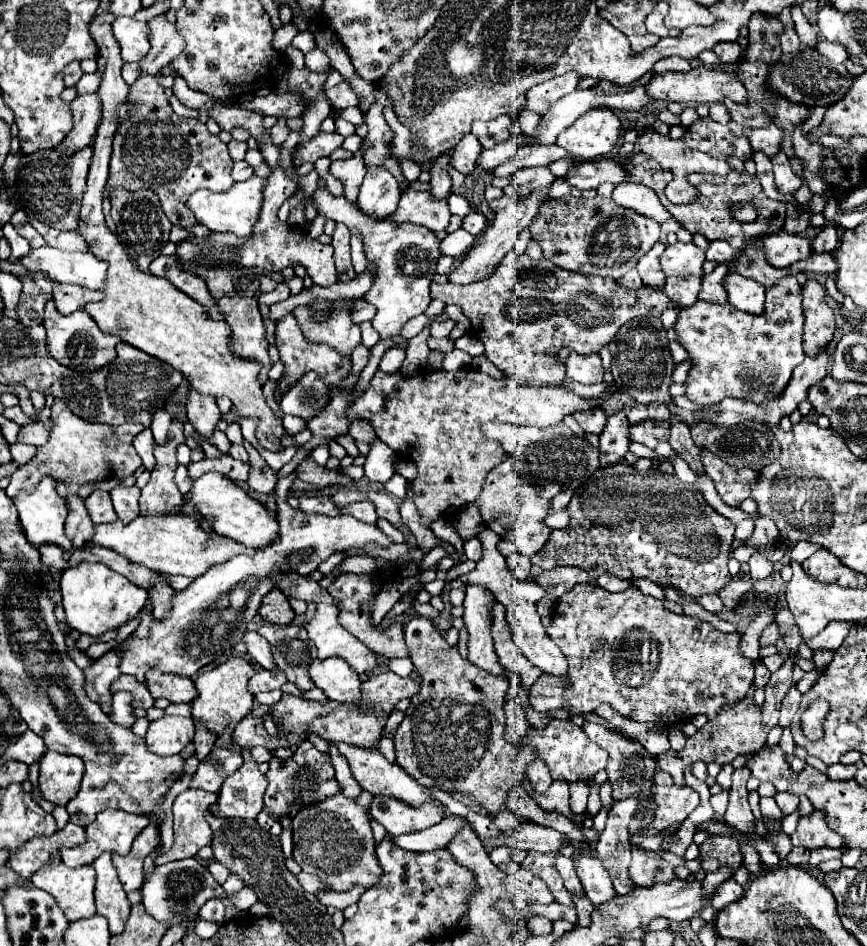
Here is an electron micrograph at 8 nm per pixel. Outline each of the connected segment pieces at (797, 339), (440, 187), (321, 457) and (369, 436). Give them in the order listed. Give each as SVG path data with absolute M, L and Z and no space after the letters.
M785 277L777 281L773 287L767 287L765 293L765 309L761 315L741 313L733 309L731 305L721 303L707 303L697 301L691 307L679 309L675 333L677 341L687 349L689 359L693 363L687 379L685 379L685 395L687 399L699 403L699 405L715 405L725 397L735 399L747 399L751 393L761 393L763 397L779 397L785 387L789 385L793 369L801 363L801 357L805 357L803 351L803 324L804 314L802 307L801 285L795 277Z
M448 152L443 153L437 158L437 163L431 167L431 189L429 193L435 199L447 199L451 195L451 179L447 173L447 167L450 164L450 156Z
M327 441L327 443L319 445L319 447L315 447L315 449L311 451L309 457L315 459L319 465L325 465L325 463L329 461L329 457L331 457L331 455L329 455L329 443L331 443L331 441Z
M355 417L349 425L349 434L356 440L371 444L376 435L372 426L361 417Z

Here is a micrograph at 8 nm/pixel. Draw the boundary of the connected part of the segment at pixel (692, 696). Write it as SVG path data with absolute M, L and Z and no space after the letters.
M587 583L575 585L571 599L553 615L547 633L569 661L567 681L573 687L569 695L551 695L557 703L531 703L537 711L561 709L565 701L571 705L571 713L595 711L601 703L611 703L617 711L637 721L671 727L695 715L705 715L707 719L717 717L721 705L735 703L747 693L755 673L753 663L737 651L739 633L719 633L695 617L671 613L663 607L663 601L643 595L633 585L621 593L609 593Z

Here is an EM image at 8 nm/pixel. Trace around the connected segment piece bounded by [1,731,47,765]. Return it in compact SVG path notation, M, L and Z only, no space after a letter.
M25 731L17 743L9 745L9 749L5 751L1 761L9 761L9 759L17 761L19 759L19 761L23 761L27 765L33 765L43 757L45 751L47 751L47 747L45 747L43 739L33 731Z

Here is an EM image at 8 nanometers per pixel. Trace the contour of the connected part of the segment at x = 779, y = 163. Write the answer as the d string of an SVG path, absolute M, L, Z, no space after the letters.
M779 151L773 159L773 173L775 173L775 187L779 193L783 195L793 195L801 185L803 185L803 177L799 177L791 165L791 159Z

